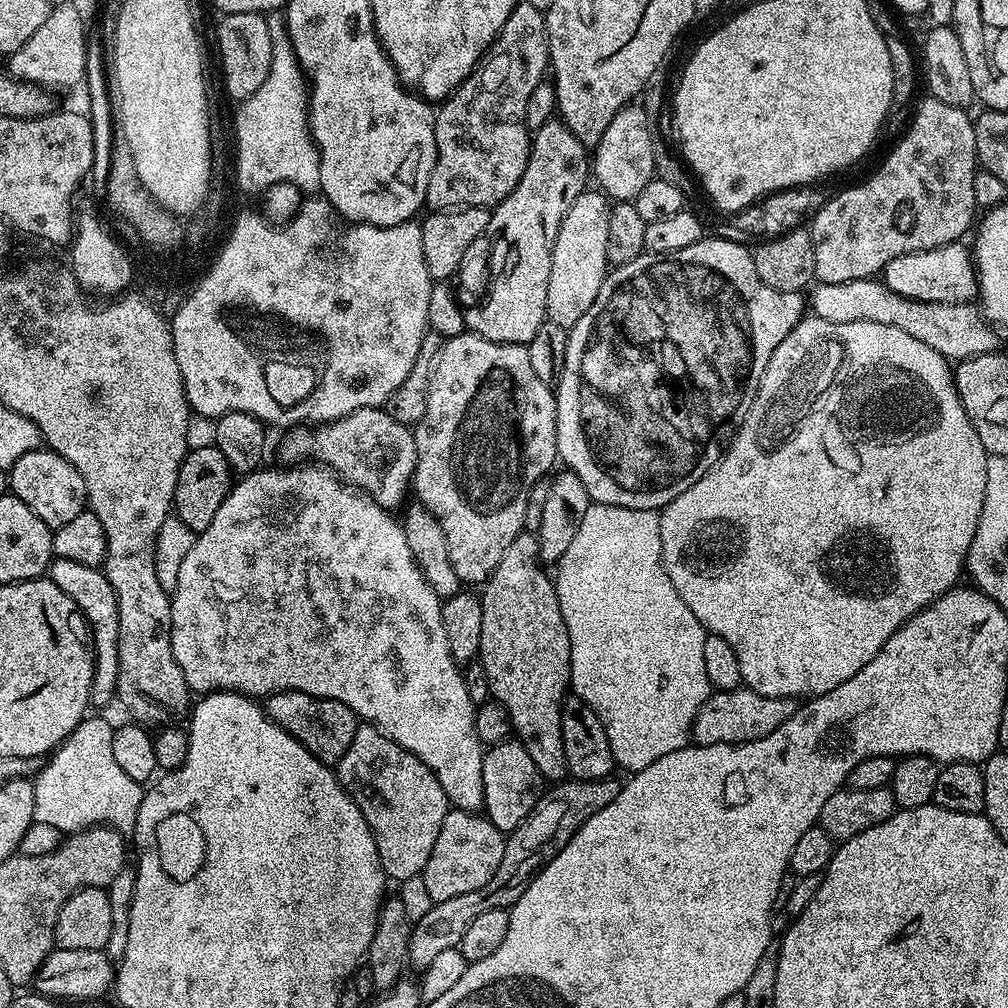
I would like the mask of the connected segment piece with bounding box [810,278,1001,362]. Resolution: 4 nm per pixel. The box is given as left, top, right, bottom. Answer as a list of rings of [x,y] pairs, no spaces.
[[[880,278],[854,282],[817,283],[811,292],[811,315],[822,318],[826,322],[861,320],[862,322],[882,322],[886,326],[898,326],[898,330],[906,330],[910,338],[918,338],[918,342],[926,342],[930,350],[938,350],[938,354],[945,356],[949,362],[968,360],[972,356],[995,352],[1001,347],[999,345],[1001,337],[997,329],[984,319],[983,311],[972,302],[951,304],[911,300],[902,294],[894,294],[894,290],[885,286],[883,279]]]

